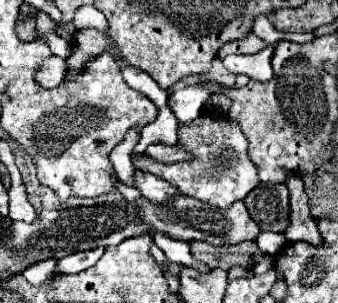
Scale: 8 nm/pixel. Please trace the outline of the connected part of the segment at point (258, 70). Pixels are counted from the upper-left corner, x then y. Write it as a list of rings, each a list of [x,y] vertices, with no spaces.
[[[266,46],[264,50],[250,56],[226,56],[222,64],[232,74],[244,74],[250,80],[266,82],[272,78],[272,64],[270,64],[272,56],[274,56],[274,46]]]

